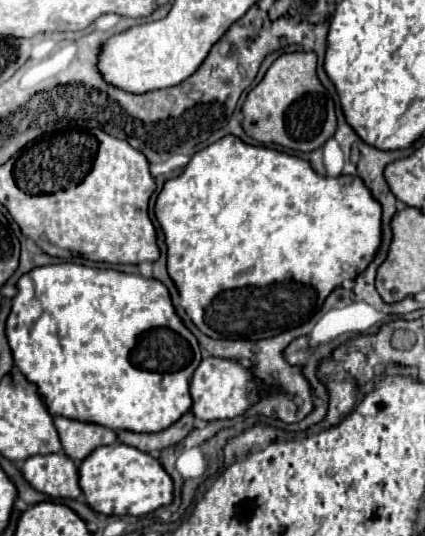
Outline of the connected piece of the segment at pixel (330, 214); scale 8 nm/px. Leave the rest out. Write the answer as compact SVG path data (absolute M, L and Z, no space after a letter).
M224 136L222 140L206 146L196 152L190 164L178 178L170 178L156 200L156 218L164 230L168 244L168 274L178 286L180 300L190 314L192 322L210 338L244 338L244 340L262 340L282 334L284 330L296 328L308 322L314 314L320 312L324 300L334 292L334 288L342 286L344 280L352 280L352 276L362 274L382 244L382 204L372 196L370 188L364 184L360 176L320 176L312 170L310 162L286 152L278 152L274 148L250 146L236 136Z

